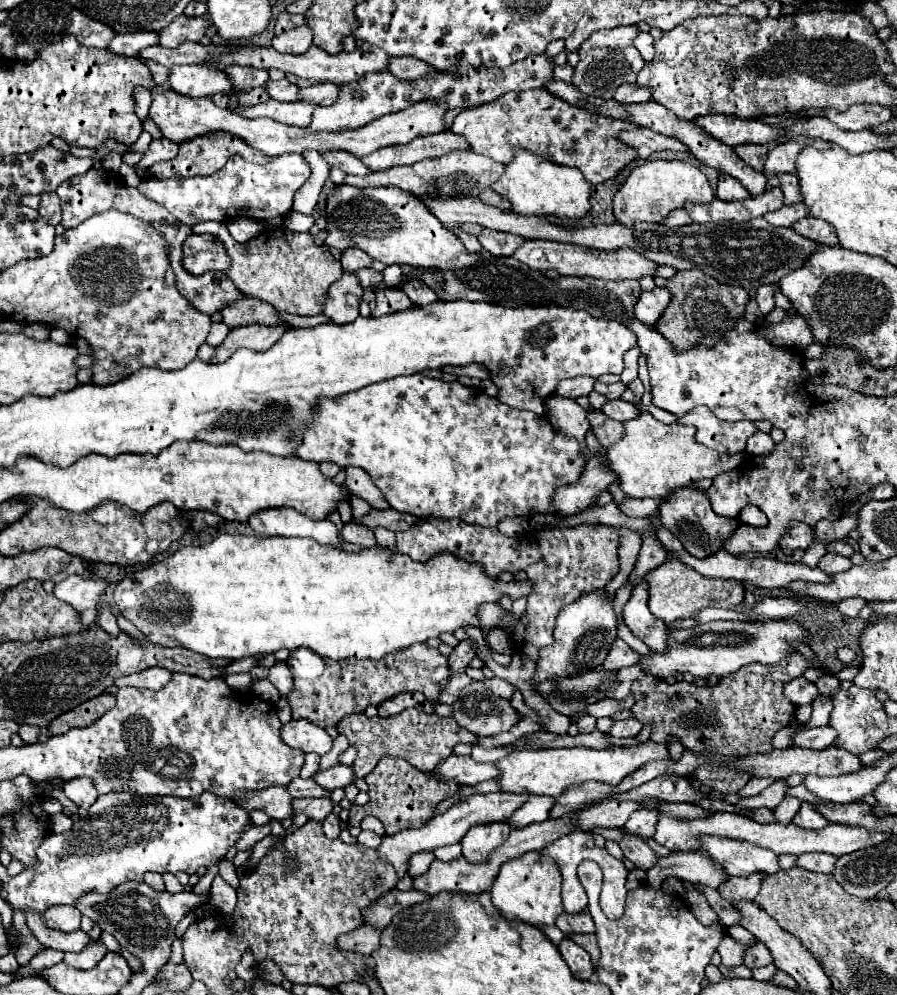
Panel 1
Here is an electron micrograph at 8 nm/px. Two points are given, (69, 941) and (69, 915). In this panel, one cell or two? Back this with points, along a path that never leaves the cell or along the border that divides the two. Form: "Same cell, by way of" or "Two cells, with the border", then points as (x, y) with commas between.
Two cells, with the border (42, 913), (42, 919), (45, 921), (45, 924), (48, 925), (49, 928), (52, 928), (53, 930), (58, 930), (61, 932), (74, 932), (80, 929)

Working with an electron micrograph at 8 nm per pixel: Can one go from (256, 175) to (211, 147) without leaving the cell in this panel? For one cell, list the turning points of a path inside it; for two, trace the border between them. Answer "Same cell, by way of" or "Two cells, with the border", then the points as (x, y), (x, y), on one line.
Two cells, with the border (147, 176), (164, 180), (176, 177), (211, 175), (225, 166), (227, 160), (234, 155), (242, 156), (246, 161), (260, 165), (268, 164), (271, 158)

